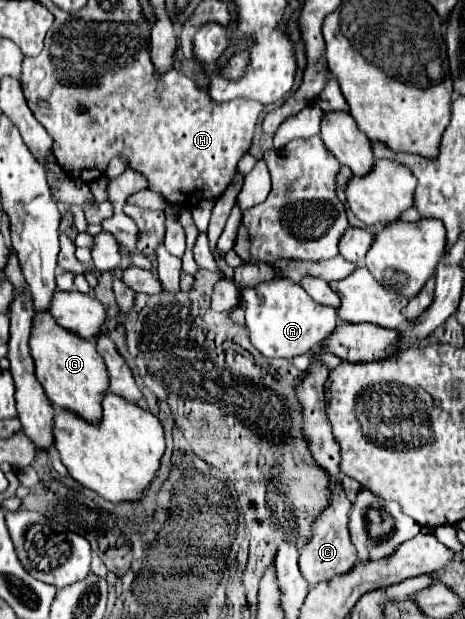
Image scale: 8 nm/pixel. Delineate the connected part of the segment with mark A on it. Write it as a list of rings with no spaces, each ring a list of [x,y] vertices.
[[[271,279],[255,287],[245,287],[241,289],[241,297],[247,305],[245,321],[249,339],[265,357],[293,359],[297,355],[305,355],[317,343],[327,339],[337,325],[337,311],[329,305],[315,303],[305,289],[291,279]]]

